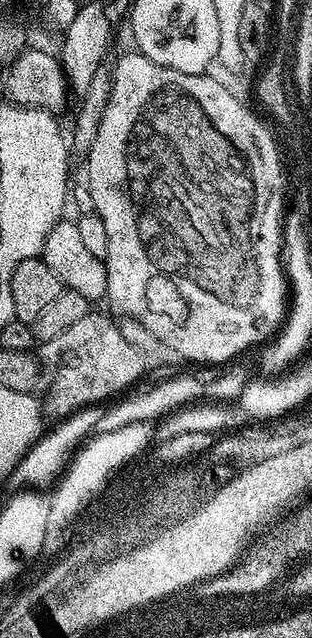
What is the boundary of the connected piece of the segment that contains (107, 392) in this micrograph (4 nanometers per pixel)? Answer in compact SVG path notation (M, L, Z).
M86 312L86 338L82 338L82 346L78 346L78 354L74 354L74 366L63 362L53 375L55 378L46 390L46 402L44 398L45 413L49 417L51 414L54 420L61 420L86 406L105 403L113 394L128 389L146 369L142 354L124 340L115 319Z

